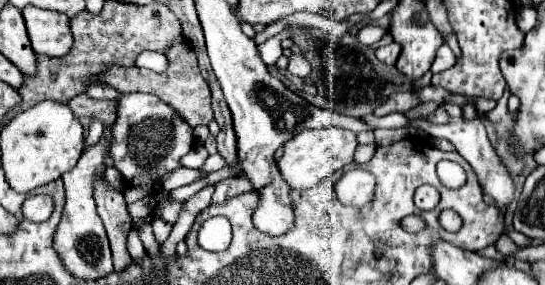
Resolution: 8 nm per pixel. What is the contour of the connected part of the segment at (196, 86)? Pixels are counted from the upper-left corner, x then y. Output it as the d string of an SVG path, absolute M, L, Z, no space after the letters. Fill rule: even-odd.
M187 39L183 41L175 41L173 49L165 53L169 59L169 69L165 73L153 73L141 67L111 67L103 73L97 73L95 77L89 77L91 85L111 85L113 89L117 89L119 93L133 93L133 91L141 91L141 93L153 93L159 99L163 99L165 103L169 103L171 107L175 107L175 111L181 113L181 117L191 125L209 125L213 121L213 109L211 109L211 91L207 81L201 77L199 67L197 67L197 57L191 49L191 45L187 43Z

